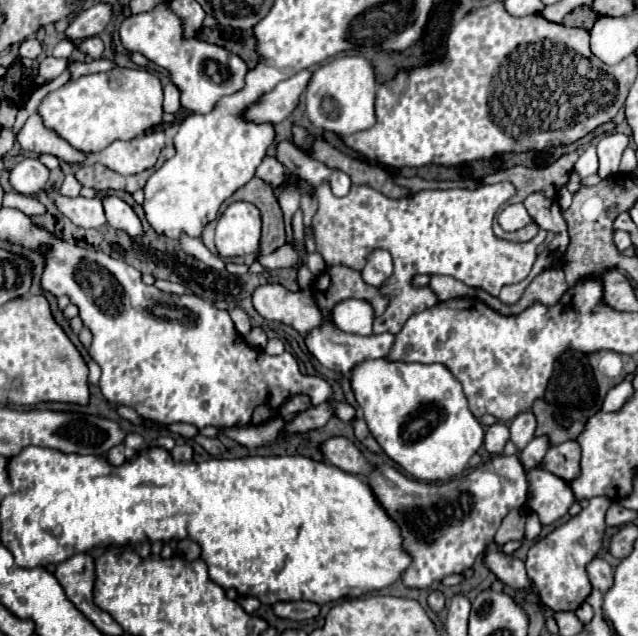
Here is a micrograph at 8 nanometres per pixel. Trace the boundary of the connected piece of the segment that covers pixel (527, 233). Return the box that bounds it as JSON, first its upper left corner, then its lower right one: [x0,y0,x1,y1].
[494,223,539,241]

